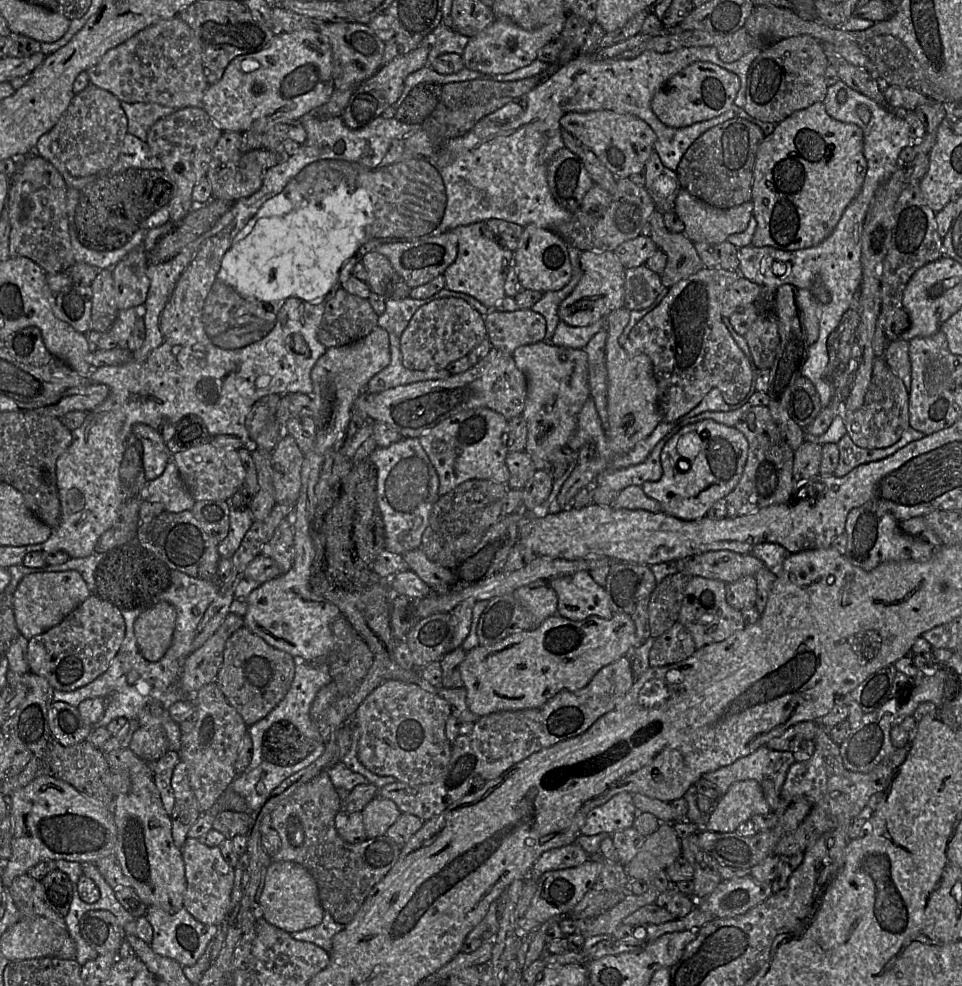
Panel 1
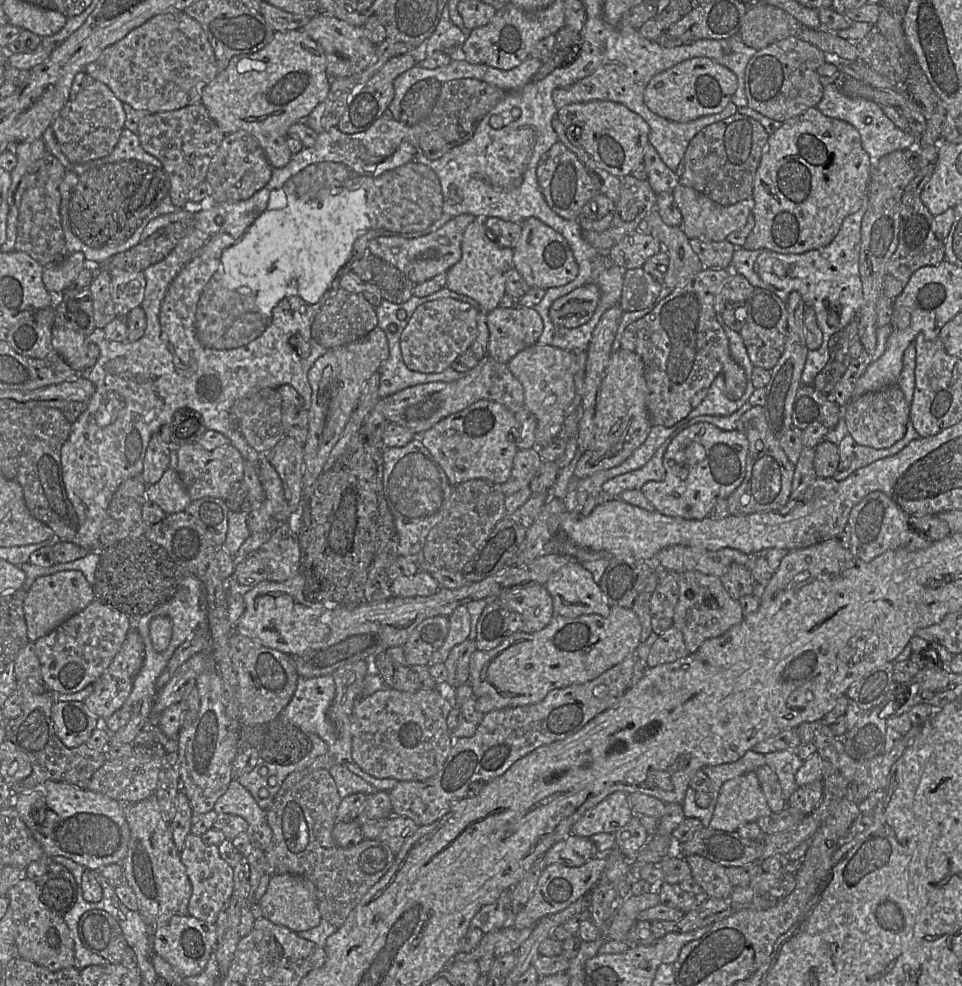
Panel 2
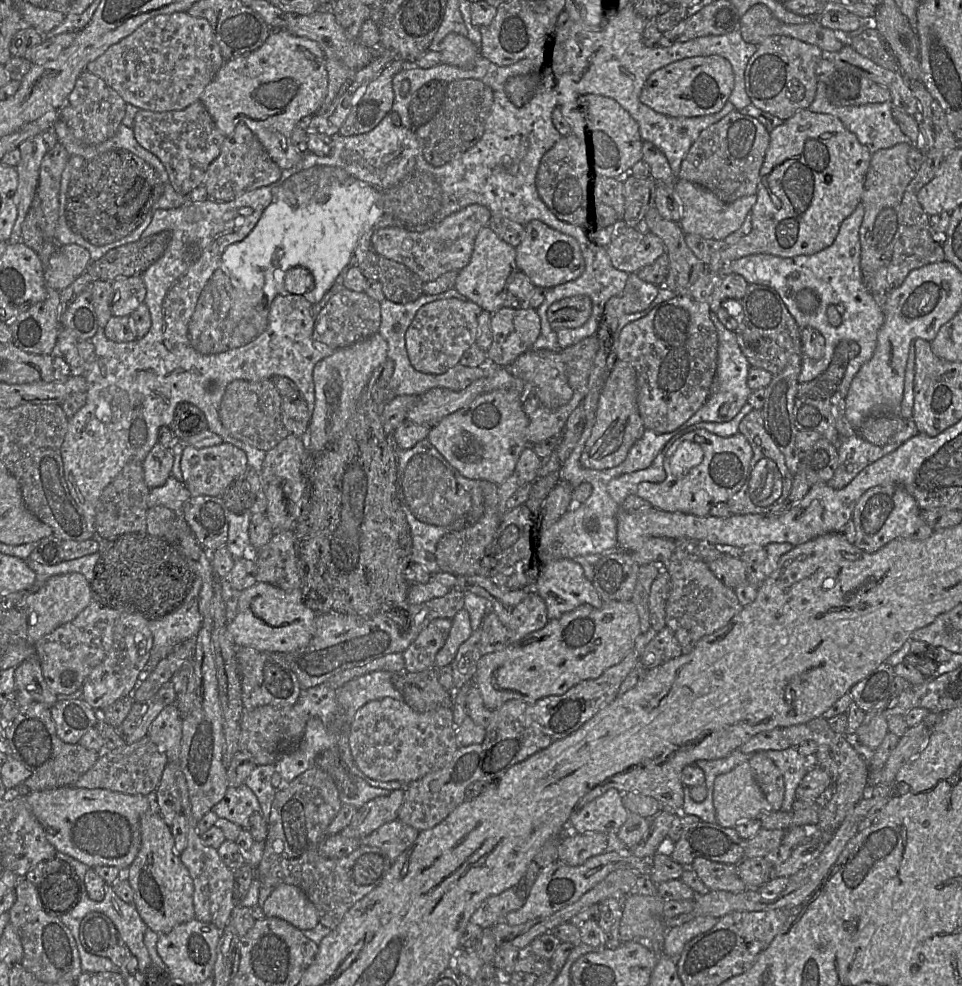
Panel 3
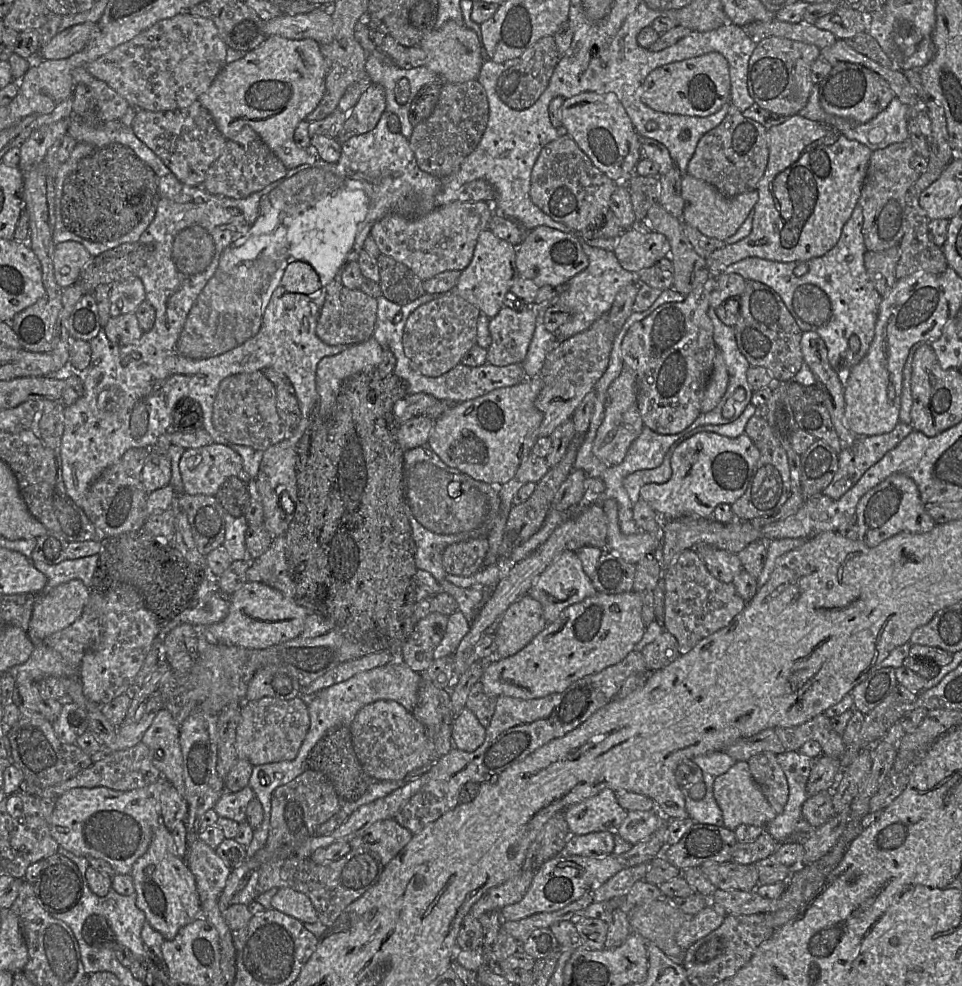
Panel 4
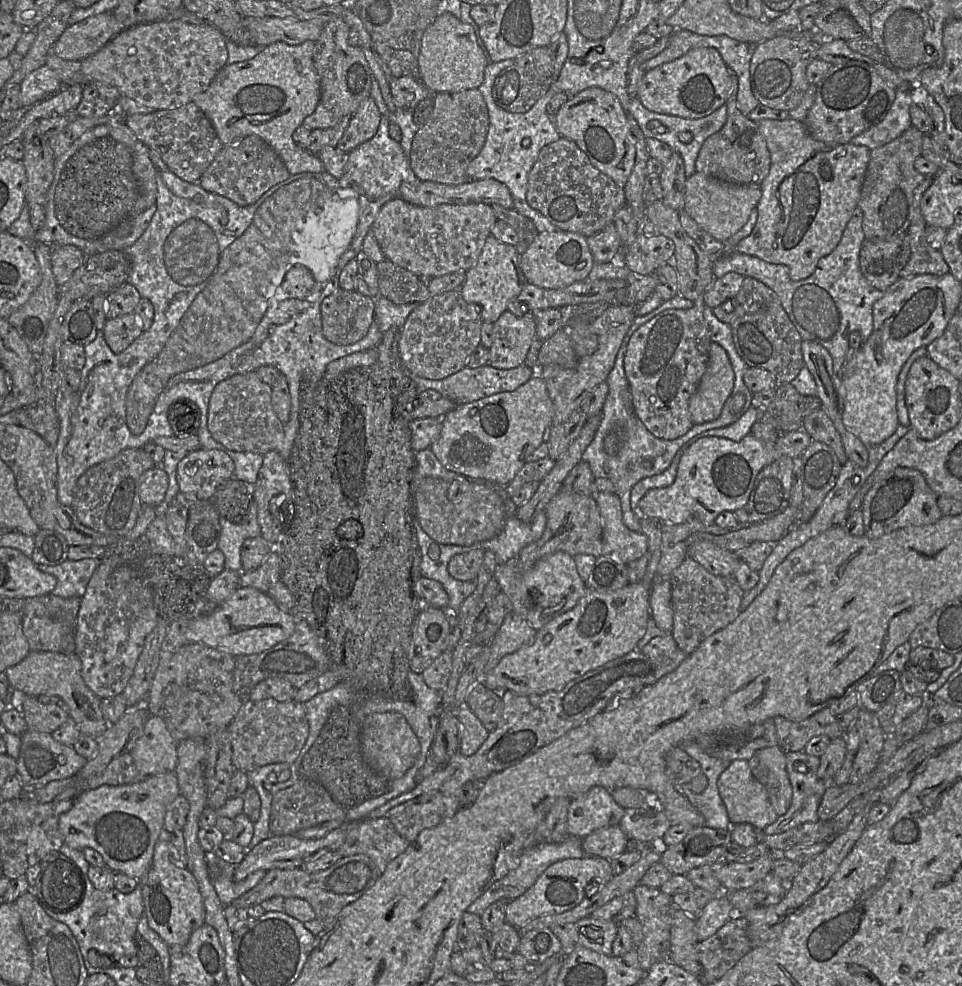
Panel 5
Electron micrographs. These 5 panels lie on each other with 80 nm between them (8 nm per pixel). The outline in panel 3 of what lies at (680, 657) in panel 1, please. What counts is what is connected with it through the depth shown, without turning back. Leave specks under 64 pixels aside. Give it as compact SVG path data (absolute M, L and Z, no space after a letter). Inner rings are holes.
M667 626L647 644L640 654L641 663L647 668L659 666L683 654L673 631Z

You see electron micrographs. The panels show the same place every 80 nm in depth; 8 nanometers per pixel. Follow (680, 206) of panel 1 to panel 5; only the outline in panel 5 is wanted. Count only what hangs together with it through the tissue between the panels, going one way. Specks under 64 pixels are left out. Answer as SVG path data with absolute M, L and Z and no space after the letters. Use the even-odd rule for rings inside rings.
M695 172L685 180L683 210L715 240L725 243L746 224L760 198L760 187L731 184Z

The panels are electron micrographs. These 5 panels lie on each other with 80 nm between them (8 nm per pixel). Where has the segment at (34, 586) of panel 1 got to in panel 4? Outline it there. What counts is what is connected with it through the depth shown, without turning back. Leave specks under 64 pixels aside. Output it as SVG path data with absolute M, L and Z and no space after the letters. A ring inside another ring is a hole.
M71 580L53 588L34 602L27 634L36 644L72 625L83 613L90 590L81 580Z

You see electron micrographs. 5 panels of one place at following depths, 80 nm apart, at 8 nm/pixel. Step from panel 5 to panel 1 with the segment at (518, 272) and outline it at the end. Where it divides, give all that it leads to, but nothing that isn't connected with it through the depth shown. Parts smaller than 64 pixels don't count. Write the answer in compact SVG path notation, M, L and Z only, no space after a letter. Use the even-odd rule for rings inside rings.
M485 222L460 225L452 231L458 239L458 254L444 271L445 288L466 293L493 309L506 296L504 283L508 270L513 267L513 252L499 244Z

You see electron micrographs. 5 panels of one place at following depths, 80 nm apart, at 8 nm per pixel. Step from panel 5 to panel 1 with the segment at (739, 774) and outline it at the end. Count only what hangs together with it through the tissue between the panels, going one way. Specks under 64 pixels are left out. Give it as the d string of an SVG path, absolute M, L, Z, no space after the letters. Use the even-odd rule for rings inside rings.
M738 781L715 802L707 822L701 829L717 833L735 832L740 824L750 820L752 816L770 812L772 810L757 781Z

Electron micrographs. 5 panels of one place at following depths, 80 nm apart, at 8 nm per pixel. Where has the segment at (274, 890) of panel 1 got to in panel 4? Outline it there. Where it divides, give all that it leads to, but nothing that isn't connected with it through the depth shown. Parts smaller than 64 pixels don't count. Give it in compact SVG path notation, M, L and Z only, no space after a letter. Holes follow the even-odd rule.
M281 888L277 891L271 900L271 909L291 916L303 924L313 924L319 920L310 899L290 888Z

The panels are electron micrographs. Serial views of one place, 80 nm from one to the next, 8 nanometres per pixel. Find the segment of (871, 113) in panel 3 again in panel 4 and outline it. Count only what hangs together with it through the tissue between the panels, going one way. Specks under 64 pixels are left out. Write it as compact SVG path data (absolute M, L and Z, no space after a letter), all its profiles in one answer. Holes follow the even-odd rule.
M814 85L806 106L798 114L809 120L829 125L846 138L866 145L871 151L876 151L909 139L908 121L912 117L912 110L897 97L894 97L888 107L869 122L864 124L852 123L844 118L828 114L823 110L819 101L819 86Z

